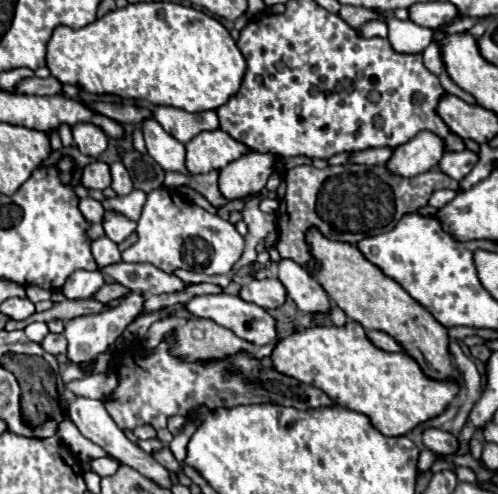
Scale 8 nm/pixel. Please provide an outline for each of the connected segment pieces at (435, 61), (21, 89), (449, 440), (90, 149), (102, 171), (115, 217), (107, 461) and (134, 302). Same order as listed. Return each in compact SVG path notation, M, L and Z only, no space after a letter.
M432 42L432 44L422 52L422 58L424 58L424 66L426 66L432 74L436 74L436 76L442 74L442 60L440 60L438 44Z
M50 76L50 78L26 78L18 86L18 94L38 94L38 96L56 96L62 94L62 84Z
M436 428L426 430L424 436L422 436L422 440L424 440L424 446L428 450L432 450L436 454L442 454L442 456L456 454L456 450L460 446L458 440L456 440L456 436L452 436L450 432L444 432L444 430L436 430Z
M80 122L80 124L72 126L72 136L74 136L74 142L76 142L78 150L86 156L96 158L108 146L108 136L104 134L102 128L98 128L92 122Z
M92 162L86 168L82 168L82 176L80 176L80 184L84 188L96 188L96 190L104 190L108 188L112 182L110 178L110 168L106 162Z
M106 210L102 226L104 226L106 236L116 244L124 242L136 230L136 222L134 220L130 220L128 216L124 216L120 212L114 212L114 210Z
M106 456L106 458L90 460L84 468L90 468L90 470L94 470L96 474L100 474L100 476L104 478L104 476L114 476L114 474L116 474L116 470L118 470L118 466L120 466L120 462L118 462L116 458Z
M132 292L128 298L122 300L120 306L112 310L70 320L64 330L64 336L68 340L68 360L74 364L82 364L82 362L90 362L92 358L96 358L96 354L106 352L124 334L124 330L144 312L144 300L146 300L144 294Z

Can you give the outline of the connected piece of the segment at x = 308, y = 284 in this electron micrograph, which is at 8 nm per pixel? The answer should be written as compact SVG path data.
M280 258L278 262L278 280L286 288L288 296L296 302L296 306L308 314L328 312L330 298L324 288L316 282L316 278L294 260Z

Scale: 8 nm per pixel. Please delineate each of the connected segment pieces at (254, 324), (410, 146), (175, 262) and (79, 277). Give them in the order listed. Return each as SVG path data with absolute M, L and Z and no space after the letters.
M224 292L214 294L214 296L196 296L186 304L186 308L188 308L190 314L200 316L200 318L210 318L216 324L232 330L236 336L240 336L240 338L256 344L256 346L264 346L264 344L268 344L270 340L274 340L278 336L276 318L270 316L268 310L264 310L264 308L260 308L256 304L244 302L238 296L230 296L230 294L224 294Z
M418 132L412 140L394 148L392 158L388 160L388 170L394 174L412 178L422 172L428 172L438 166L440 158L444 156L444 140L434 132Z
M166 186L148 192L136 232L138 242L122 252L122 260L148 262L168 274L174 274L176 270L228 274L244 252L244 238L238 234L234 224L188 202Z
M80 270L80 272L72 272L72 276L68 276L66 284L62 286L62 292L70 300L90 298L102 284L104 284L104 276L100 270L94 270L94 272Z

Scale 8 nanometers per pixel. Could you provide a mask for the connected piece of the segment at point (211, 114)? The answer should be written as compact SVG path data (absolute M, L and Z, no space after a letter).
M152 106L152 118L178 142L186 144L190 138L204 130L216 130L218 128L218 116L214 110L200 112L200 114L188 114L180 108L172 106Z

